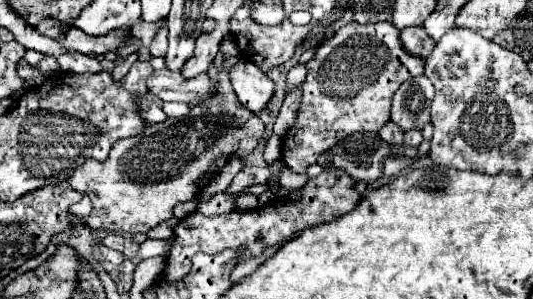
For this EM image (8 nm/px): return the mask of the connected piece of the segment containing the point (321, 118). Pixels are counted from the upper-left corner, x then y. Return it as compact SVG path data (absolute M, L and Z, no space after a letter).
M390 21L374 25L350 23L318 47L306 69L308 77L302 83L304 95L296 127L282 137L282 161L296 173L304 173L320 153L350 133L376 133L390 119L394 91L406 79L424 75L424 59L402 47L400 33Z

